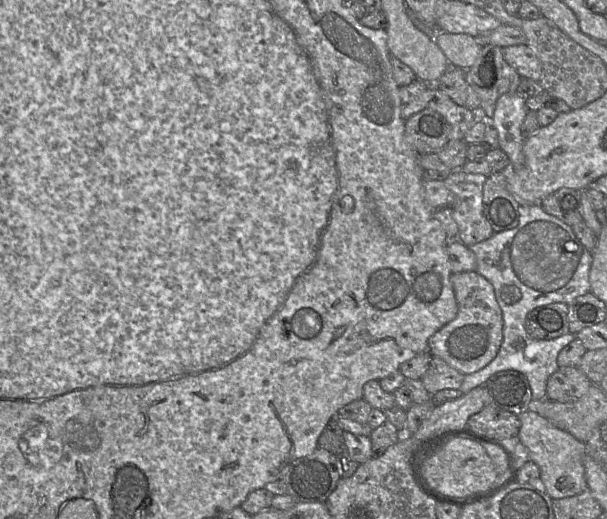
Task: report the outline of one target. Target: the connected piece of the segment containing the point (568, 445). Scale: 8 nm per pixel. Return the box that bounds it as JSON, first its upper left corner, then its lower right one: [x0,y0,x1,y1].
[518,410,587,499]

